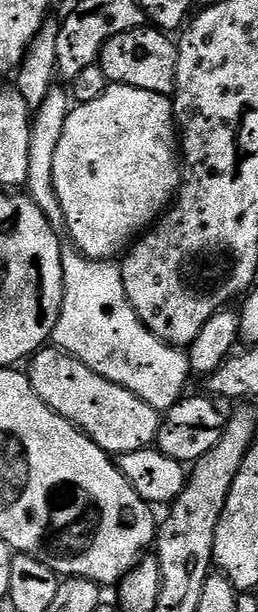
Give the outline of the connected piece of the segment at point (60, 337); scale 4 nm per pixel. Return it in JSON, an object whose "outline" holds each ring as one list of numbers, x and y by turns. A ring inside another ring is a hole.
{"outline":[[60,85,53,86,52,92,42,101,42,105,32,117,30,133,30,177,27,194,36,202,38,209,50,221,50,229,60,236,60,252,62,253,62,277,64,278,64,296,58,321,52,330,51,342,67,355,74,356,82,365,86,365,94,373,106,377,106,381,114,381,122,389,134,393,146,405,150,405,158,413,167,413,175,403,185,398,184,386,188,383,190,368,188,356,181,348,163,343,162,340,134,313,130,301,126,297,126,289,122,281,120,267,115,262,102,259,87,259,72,243,67,235,66,213,62,213,62,201,58,201,58,193,54,189,54,153,58,149,58,137,62,137,62,129,66,129,66,117,70,110,70,95]]}

